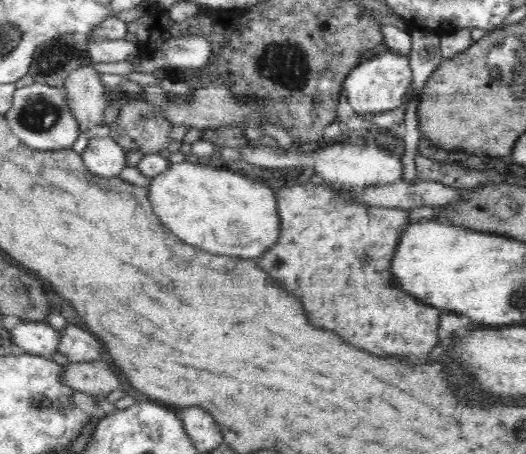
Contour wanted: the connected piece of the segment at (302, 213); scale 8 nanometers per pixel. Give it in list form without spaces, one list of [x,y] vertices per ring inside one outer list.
[[[308,180],[276,191],[280,234],[277,243],[259,255],[257,264],[275,279],[275,283],[279,283],[283,291],[293,293],[303,303],[307,321],[313,327],[337,333],[345,343],[351,343],[367,353],[379,357],[401,357],[407,363],[419,363],[419,359],[429,355],[439,341],[442,311],[404,292],[389,271],[402,231],[409,225],[408,213],[395,207],[356,203],[352,201],[353,192],[353,188],[332,189],[327,184],[313,185]]]

